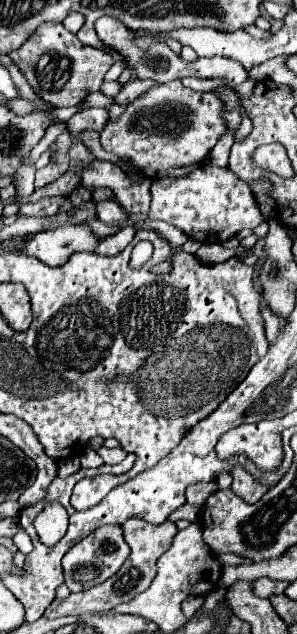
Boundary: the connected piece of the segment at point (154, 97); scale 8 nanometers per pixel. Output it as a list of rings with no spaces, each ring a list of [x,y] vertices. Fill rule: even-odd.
[[[181,80],[159,84],[129,104],[129,112],[121,116],[117,126],[106,124],[100,133],[103,150],[123,158],[125,170],[135,170],[147,178],[185,176],[205,162],[217,138],[225,132],[221,120],[221,102],[213,92],[195,92],[185,88]],[[141,126],[141,128],[133,128]],[[135,140],[153,140],[151,148],[135,150]]]

